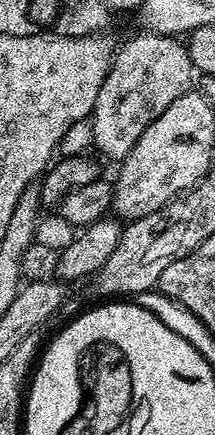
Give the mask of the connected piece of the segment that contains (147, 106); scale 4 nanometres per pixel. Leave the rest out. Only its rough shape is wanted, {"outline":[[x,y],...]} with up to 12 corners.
{"outline":[[180,37],[116,47],[91,115],[98,152],[128,156],[194,85]]}

